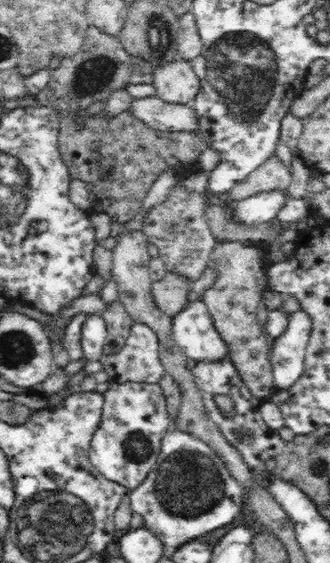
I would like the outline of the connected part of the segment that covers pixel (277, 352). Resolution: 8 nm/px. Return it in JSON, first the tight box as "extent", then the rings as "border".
{"extent":[270,309,312,392],"border":[[[301,309],[289,315],[286,331],[273,339],[270,364],[277,391],[287,392],[303,377],[311,331],[312,318]]]}

